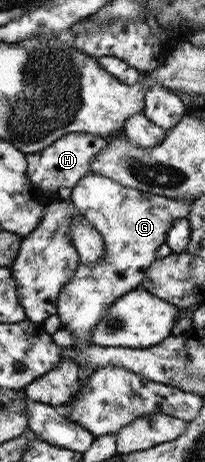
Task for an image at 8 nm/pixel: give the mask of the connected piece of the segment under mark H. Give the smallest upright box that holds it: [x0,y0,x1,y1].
[27,133,107,200]

